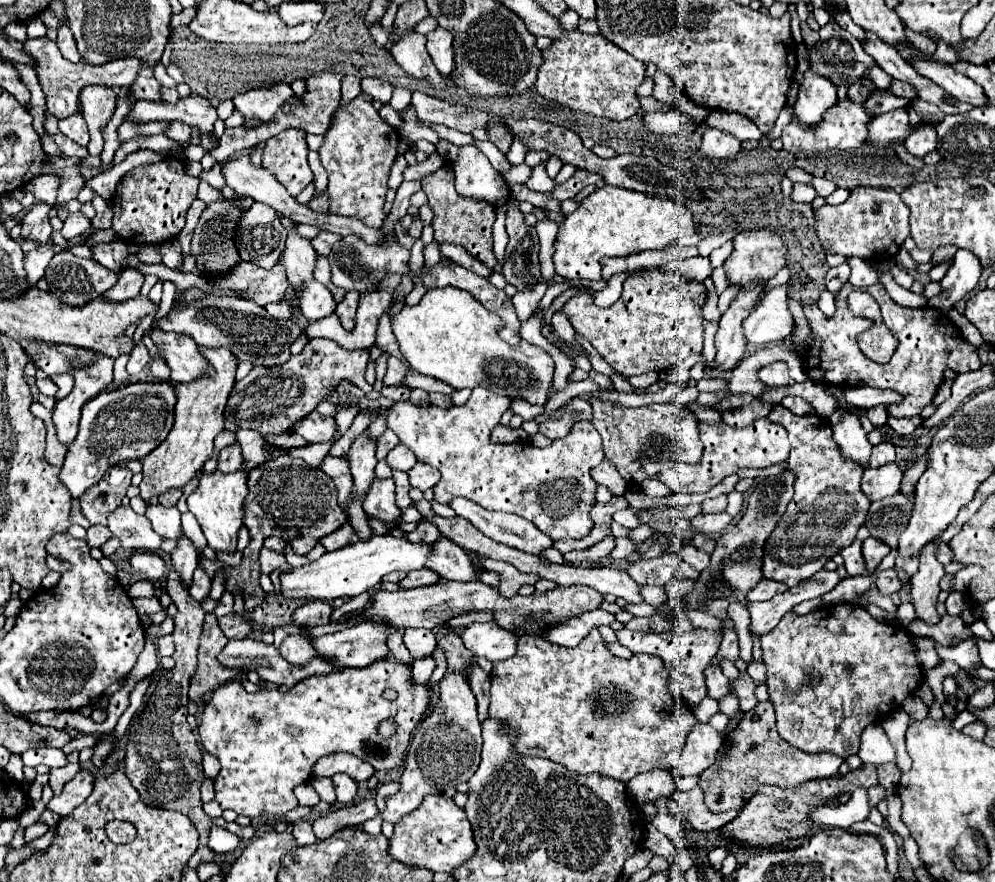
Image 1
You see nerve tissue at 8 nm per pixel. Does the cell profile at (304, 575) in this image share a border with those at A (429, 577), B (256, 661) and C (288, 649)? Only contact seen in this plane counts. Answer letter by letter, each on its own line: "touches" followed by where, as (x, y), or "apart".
A: touches (416, 569)
B: apart
C: apart

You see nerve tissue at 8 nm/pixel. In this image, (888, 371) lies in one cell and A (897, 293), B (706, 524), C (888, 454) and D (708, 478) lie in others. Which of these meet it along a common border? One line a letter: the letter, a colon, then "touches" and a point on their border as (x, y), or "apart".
A: touches (897, 302)
B: apart
C: apart
D: apart

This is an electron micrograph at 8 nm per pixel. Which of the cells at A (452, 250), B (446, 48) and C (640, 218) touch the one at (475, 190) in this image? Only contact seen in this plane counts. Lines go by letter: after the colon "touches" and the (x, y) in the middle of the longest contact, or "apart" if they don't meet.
A: apart
B: apart
C: apart

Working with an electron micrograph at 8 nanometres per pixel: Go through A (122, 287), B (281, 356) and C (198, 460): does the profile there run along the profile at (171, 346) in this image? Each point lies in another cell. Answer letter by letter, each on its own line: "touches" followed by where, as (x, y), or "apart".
A: apart
B: touches (182, 334)
C: touches (201, 375)

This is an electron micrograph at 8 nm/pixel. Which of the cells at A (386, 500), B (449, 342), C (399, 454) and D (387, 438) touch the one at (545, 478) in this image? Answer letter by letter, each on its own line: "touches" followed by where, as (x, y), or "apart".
A: apart
B: touches (492, 390)
C: touches (410, 450)
D: touches (394, 434)

